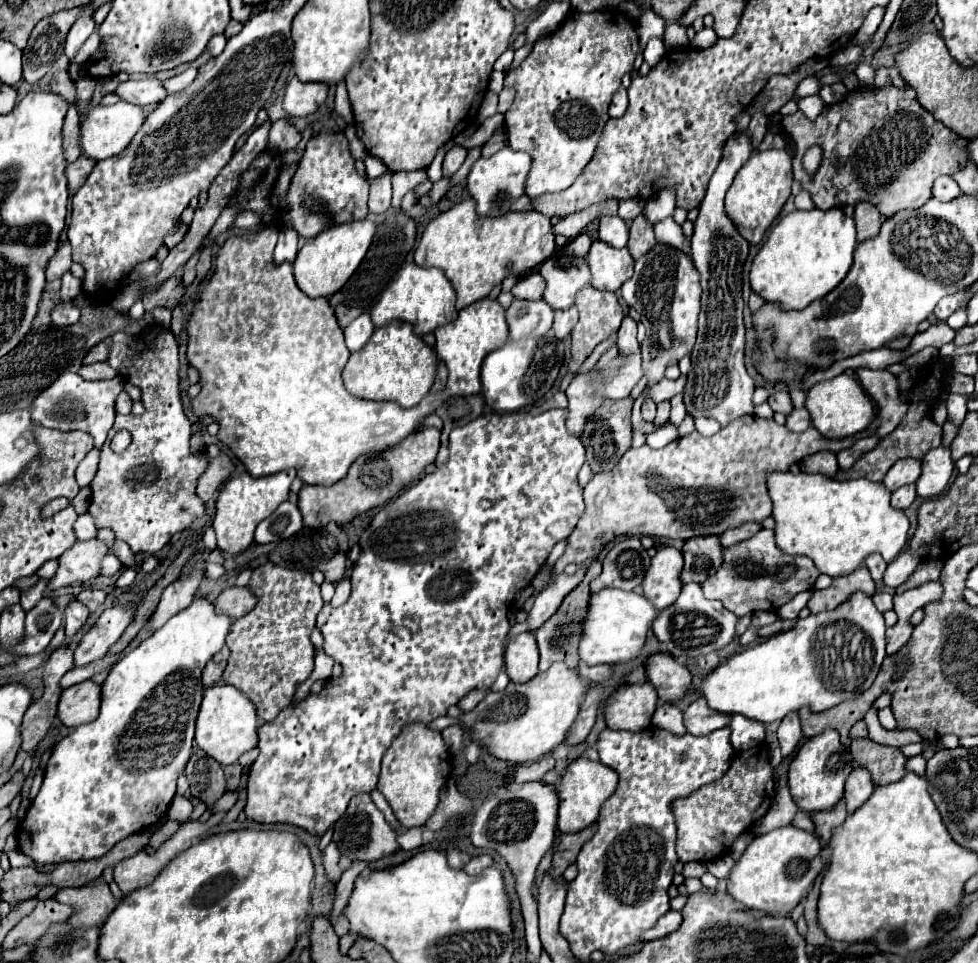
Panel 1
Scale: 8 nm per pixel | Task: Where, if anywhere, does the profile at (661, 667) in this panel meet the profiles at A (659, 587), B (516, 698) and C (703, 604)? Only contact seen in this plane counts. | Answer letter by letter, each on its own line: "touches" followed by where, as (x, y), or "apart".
A: apart
B: apart
C: touches (672, 655)

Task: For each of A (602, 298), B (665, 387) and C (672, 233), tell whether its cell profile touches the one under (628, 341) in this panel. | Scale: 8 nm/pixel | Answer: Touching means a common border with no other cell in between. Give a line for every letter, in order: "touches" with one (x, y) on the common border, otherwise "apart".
A: touches (620, 323)
B: apart
C: apart

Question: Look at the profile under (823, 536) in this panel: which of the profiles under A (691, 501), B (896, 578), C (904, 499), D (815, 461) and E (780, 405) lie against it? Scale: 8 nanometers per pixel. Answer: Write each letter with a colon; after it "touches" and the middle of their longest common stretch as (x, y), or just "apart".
A: touches (767, 488)
B: touches (897, 556)
C: touches (893, 506)
D: touches (817, 473)
E: apart

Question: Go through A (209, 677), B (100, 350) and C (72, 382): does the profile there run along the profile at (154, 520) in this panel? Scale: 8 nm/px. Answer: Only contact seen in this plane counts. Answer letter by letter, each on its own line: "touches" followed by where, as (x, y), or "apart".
A: apart
B: touches (109, 350)
C: touches (109, 430)

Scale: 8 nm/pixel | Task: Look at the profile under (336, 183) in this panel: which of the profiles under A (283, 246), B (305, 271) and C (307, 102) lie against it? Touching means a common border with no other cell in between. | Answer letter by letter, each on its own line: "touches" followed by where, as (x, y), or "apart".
A: touches (291, 225)
B: touches (337, 224)
C: apart

